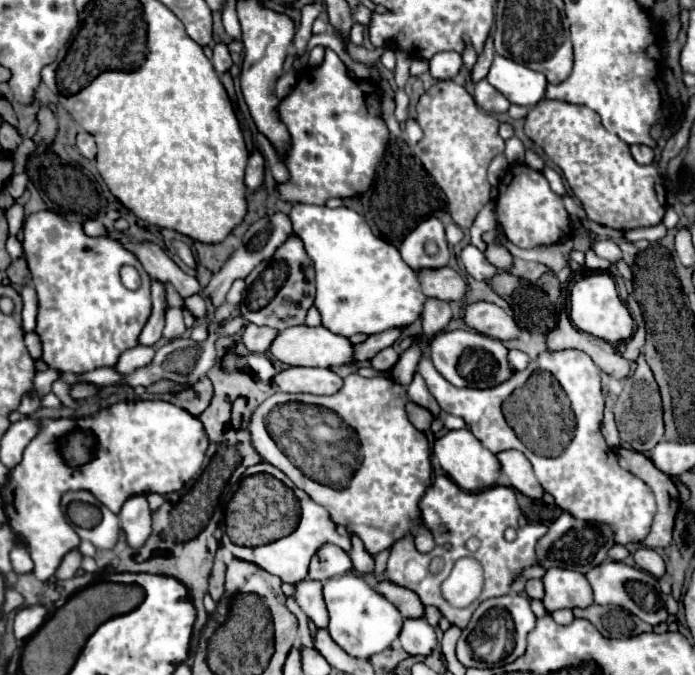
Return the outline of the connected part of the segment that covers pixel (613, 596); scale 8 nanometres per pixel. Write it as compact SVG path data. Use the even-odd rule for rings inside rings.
M602 561L600 565L592 567L586 573L586 579L592 587L594 603L598 605L620 605L650 625L666 621L668 617L666 595L660 591L658 579L638 567L630 567L626 563L616 563L616 561Z

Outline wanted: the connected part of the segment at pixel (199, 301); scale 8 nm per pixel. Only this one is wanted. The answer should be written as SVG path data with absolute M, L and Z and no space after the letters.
M200 294L185 298L184 305L197 319L203 317L207 312L205 301Z

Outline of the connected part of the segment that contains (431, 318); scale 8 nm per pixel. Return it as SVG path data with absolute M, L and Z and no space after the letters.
M434 297L426 299L424 311L422 311L422 327L426 335L440 333L448 325L450 319L452 319L452 311L446 301L440 301Z

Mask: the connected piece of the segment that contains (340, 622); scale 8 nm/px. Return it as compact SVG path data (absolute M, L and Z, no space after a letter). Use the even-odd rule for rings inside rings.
M340 575L324 581L324 601L330 613L328 633L330 637L354 659L370 659L376 653L382 653L392 645L402 629L400 611L376 593L364 577Z

